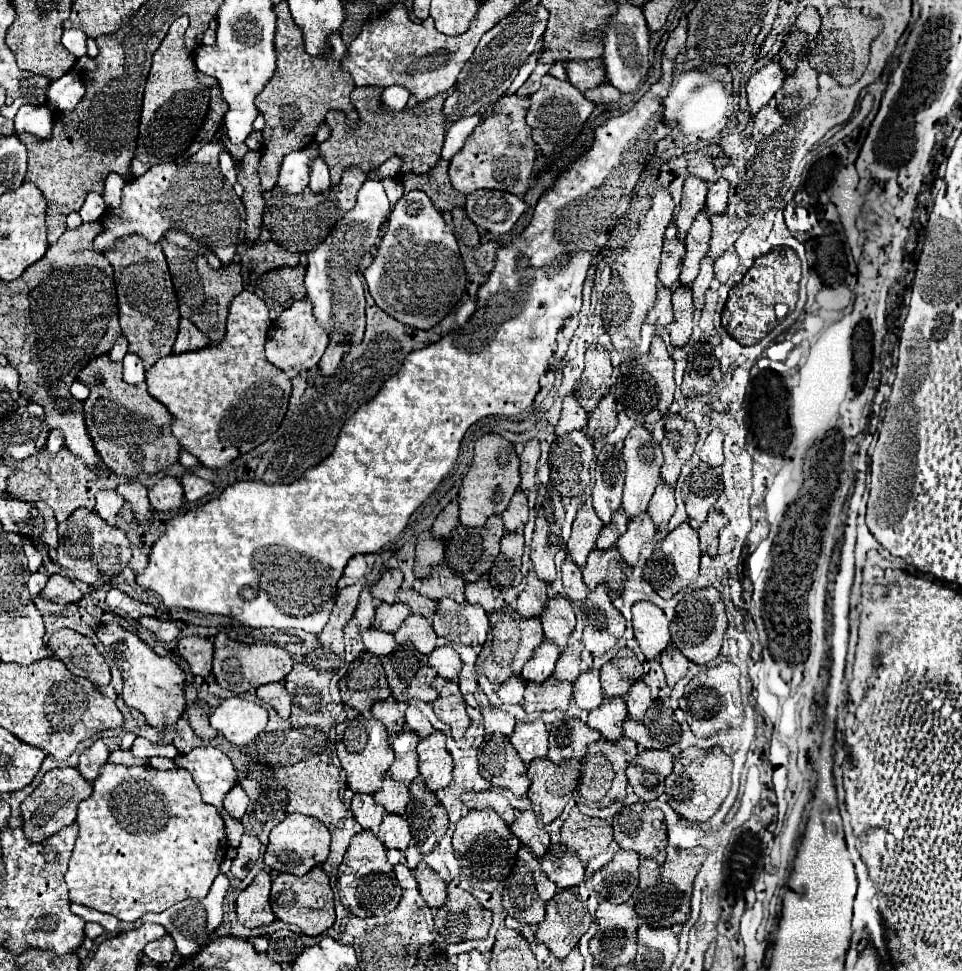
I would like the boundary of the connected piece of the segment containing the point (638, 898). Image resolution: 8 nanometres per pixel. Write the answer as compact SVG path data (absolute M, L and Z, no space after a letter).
M666 848L666 862L658 866L654 860L640 860L640 878L638 878L638 890L634 894L634 910L640 916L642 924L654 926L654 928L670 928L676 924L684 924L690 914L690 896L692 896L692 884L694 878L706 858L704 848Z

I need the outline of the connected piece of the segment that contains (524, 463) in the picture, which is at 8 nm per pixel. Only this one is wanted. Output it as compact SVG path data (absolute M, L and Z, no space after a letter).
M530 440L524 446L524 452L520 456L520 474L522 474L522 482L520 482L520 490L524 494L536 490L536 464L540 458L540 446L538 440Z

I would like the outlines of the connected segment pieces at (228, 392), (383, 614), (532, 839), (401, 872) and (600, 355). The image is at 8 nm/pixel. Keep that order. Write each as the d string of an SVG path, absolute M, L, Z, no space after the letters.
M242 290L230 304L226 328L228 330L222 344L206 346L198 352L168 354L160 358L150 370L146 370L148 392L156 400L164 402L174 416L172 434L176 436L178 444L210 470L222 470L238 456L264 444L270 434L274 434L282 424L290 398L290 378L280 368L274 368L264 356L264 342L270 328L268 308L264 300L260 300L252 292Z
M380 604L378 608L376 608L376 620L374 620L374 628L376 630L384 630L384 632L390 632L390 634L394 634L398 628L400 628L400 624L408 618L408 614L410 614L410 608L406 606L406 604Z
M532 810L518 812L516 820L514 820L514 824L510 828L512 828L512 834L518 840L522 840L524 846L528 846L532 850L534 856L538 856L538 858L544 856L544 852L550 846L550 836L548 836L548 832L544 828L538 826L536 816L534 816Z
M394 864L394 874L402 888L416 888L416 878L404 864Z
M594 346L588 348L586 350L586 368L574 390L576 400L588 414L594 412L596 404L608 394L608 388L612 384L610 376L612 376L610 354L602 348L594 348Z

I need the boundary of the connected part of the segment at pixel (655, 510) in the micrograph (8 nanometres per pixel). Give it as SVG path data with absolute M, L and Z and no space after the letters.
M658 484L656 486L656 492L650 500L650 506L648 506L648 514L652 516L652 522L656 524L658 530L666 528L672 514L674 514L674 488L666 486L666 484Z

